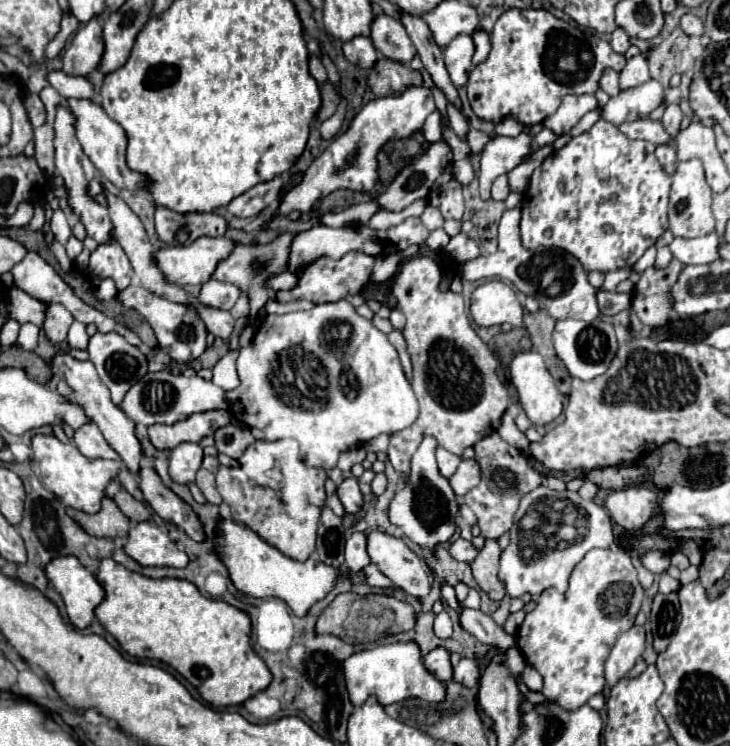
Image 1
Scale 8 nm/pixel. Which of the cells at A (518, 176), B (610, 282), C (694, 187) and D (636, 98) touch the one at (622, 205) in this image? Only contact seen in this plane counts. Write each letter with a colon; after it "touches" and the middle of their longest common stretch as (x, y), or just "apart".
A: touches (535, 169)
B: touches (618, 268)
C: touches (668, 201)
D: touches (609, 121)

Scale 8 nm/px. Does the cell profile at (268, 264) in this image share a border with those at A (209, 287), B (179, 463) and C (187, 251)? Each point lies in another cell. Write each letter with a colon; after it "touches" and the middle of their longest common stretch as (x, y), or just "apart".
A: touches (229, 282)
B: apart
C: touches (222, 260)

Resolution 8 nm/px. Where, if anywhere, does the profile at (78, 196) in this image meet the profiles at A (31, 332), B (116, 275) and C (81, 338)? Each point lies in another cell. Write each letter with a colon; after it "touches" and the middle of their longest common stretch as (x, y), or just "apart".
A: apart
B: touches (105, 241)
C: apart

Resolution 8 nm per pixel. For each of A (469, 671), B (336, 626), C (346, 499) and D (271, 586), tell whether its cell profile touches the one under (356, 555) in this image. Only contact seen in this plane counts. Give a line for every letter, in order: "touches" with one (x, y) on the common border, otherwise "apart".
A: apart
B: apart
C: apart
D: touches (353, 570)

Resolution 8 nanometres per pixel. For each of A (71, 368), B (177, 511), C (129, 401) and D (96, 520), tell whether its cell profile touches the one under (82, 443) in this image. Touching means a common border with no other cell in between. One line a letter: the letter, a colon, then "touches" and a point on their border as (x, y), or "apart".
A: touches (106, 440)
B: apart
C: apart
D: apart

